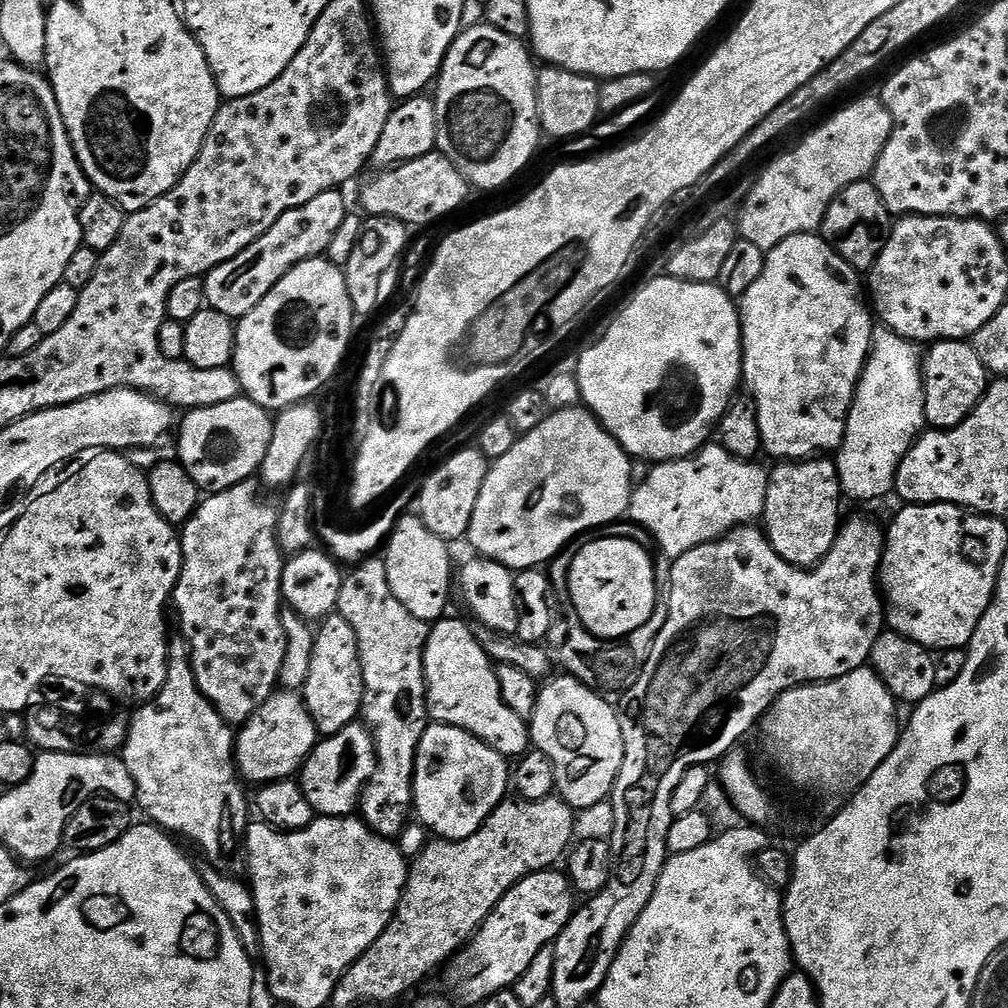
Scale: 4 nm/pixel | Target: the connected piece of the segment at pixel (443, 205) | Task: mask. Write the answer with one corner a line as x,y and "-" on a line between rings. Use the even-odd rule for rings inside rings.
435,150
404,163
397,164
387,170
375,173
377,176
360,192
360,204
368,216
389,216
400,220
403,224
432,224
451,212
456,212
464,204
470,193
470,185
460,171

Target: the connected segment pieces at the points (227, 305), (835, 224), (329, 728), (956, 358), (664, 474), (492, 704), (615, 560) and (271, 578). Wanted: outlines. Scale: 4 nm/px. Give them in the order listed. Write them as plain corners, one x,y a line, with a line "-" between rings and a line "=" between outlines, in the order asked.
340,190
323,192
318,194
318,198
310,198
306,206
298,206
282,214
282,218
278,218
278,222
274,222
266,234
246,246
246,250
212,269
203,277
205,305
218,310
218,314
233,318
250,314
250,310
254,310
254,306
258,306
258,302
262,302
262,298
274,290
276,283
295,264
323,257
327,253
324,251
333,246
335,234
350,212
350,208
344,205
342,193
=
863,179
843,188
834,202
830,202
818,232
857,274
867,274
874,262
878,262
878,254
882,254
886,246
893,223
894,217
882,202
876,185
=
338,614
325,616
315,629
310,658
310,678
306,678
302,695
304,705
307,706
310,718
316,723
317,733
321,737
333,736
346,726
357,723
364,697
364,683
356,635
350,622
346,622
346,618
=
938,340
922,356
924,419
932,430
957,428
982,402
990,383
987,366
968,340
=
709,442
693,456
681,460
665,460
649,467
652,469
649,470
648,477
633,487
627,515
631,523
641,526
652,540
656,539
656,544
664,551
665,557
681,556
686,554
686,550
694,550
712,540
719,540
732,529
751,525
763,517
768,472
758,465
751,460
734,458
718,442
=
441,618
431,625
428,641
424,646
424,686
429,717
435,723
449,724
474,734
482,742
486,742
486,746
490,746
506,758
523,756
530,748
530,728
525,717
514,714
514,710
506,706
500,693
493,661
488,659
480,643
476,641
473,625
448,619
=
606,537
584,544
576,552
576,557
568,564
568,598
580,608
580,617
600,636
619,635
627,627
633,628
634,622
646,619
646,610
655,596
655,563
648,557
643,543
627,540
625,537
=
245,482
226,489
225,492
214,492
205,495
199,501
196,511
189,517
187,523
183,525
182,535
180,536
180,545
184,561
180,571
180,581
176,583
176,589
173,590
170,597
171,603
176,603
176,612
180,615
180,628
183,639
188,645
188,655
192,661
192,673
196,679
196,685
201,694
216,707
216,712
229,726
242,726
251,716
256,713
266,701
277,691
280,682
280,671
282,662
286,658
286,634
282,630
282,597
280,594
280,579
284,573
286,563
285,553
280,551
280,545
276,542
276,518
278,515
277,505
274,503
267,504
266,501
260,500
256,493
255,483

